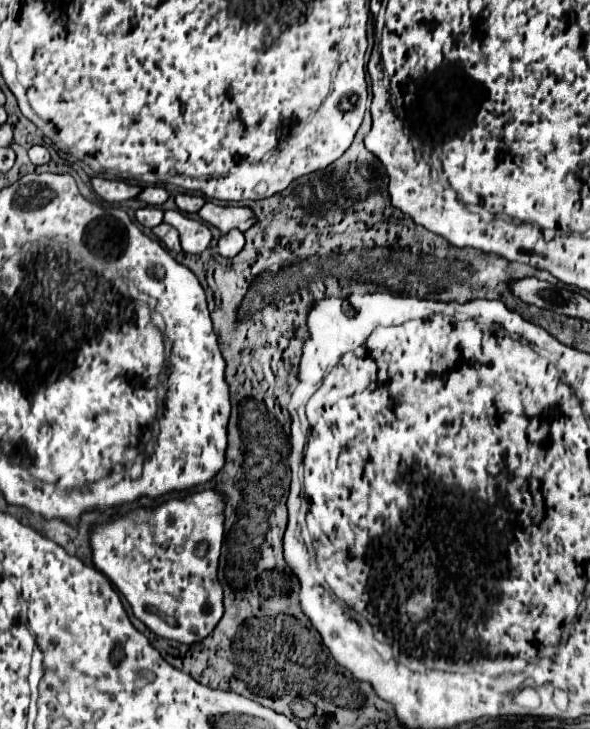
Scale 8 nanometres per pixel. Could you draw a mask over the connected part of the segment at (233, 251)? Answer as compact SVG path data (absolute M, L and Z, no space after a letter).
M235 230L235 232L229 232L229 234L221 236L217 252L225 258L233 258L243 250L243 244L245 244L245 236L239 230Z

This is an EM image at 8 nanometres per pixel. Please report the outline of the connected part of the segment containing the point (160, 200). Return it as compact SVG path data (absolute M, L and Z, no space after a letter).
M147 186L147 188L143 188L143 192L139 194L139 200L147 202L147 204L151 204L151 206L161 206L161 204L165 204L165 202L169 200L169 194L167 194L167 190L161 188L161 186Z

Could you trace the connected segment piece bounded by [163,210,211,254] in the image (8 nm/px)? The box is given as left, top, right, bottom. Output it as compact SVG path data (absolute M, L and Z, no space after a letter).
M167 210L163 222L171 224L173 228L179 230L181 246L183 246L183 250L187 254L201 254L209 246L209 242L211 242L209 228L203 222L199 222L199 220L187 218L179 210Z

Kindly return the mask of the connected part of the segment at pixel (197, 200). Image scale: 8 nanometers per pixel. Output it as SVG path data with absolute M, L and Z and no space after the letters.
M179 194L179 196L175 196L175 202L177 202L179 210L189 212L189 214L197 214L199 208L203 208L205 198L201 198L201 196L193 196L193 194Z

